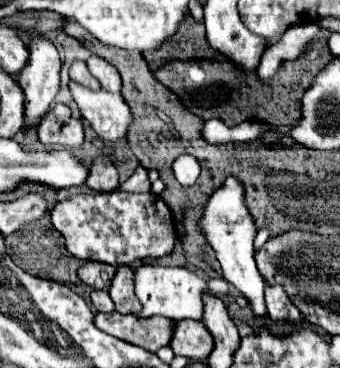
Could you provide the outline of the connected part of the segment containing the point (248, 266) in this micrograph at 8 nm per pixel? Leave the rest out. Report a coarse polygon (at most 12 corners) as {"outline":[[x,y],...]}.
{"outline":[[227,176],[197,228],[223,278],[267,316],[245,186]]}

